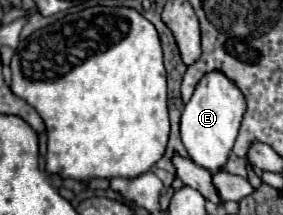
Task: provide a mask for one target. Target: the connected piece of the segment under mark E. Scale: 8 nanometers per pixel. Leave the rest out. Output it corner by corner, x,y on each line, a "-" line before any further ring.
210,72
206,74
196,90
192,100
186,104
182,118
180,118
180,136
182,144
198,166
206,170
220,170
228,162
228,154
232,152
232,146
236,142
242,116
246,112
246,102
238,86
228,80
222,72

